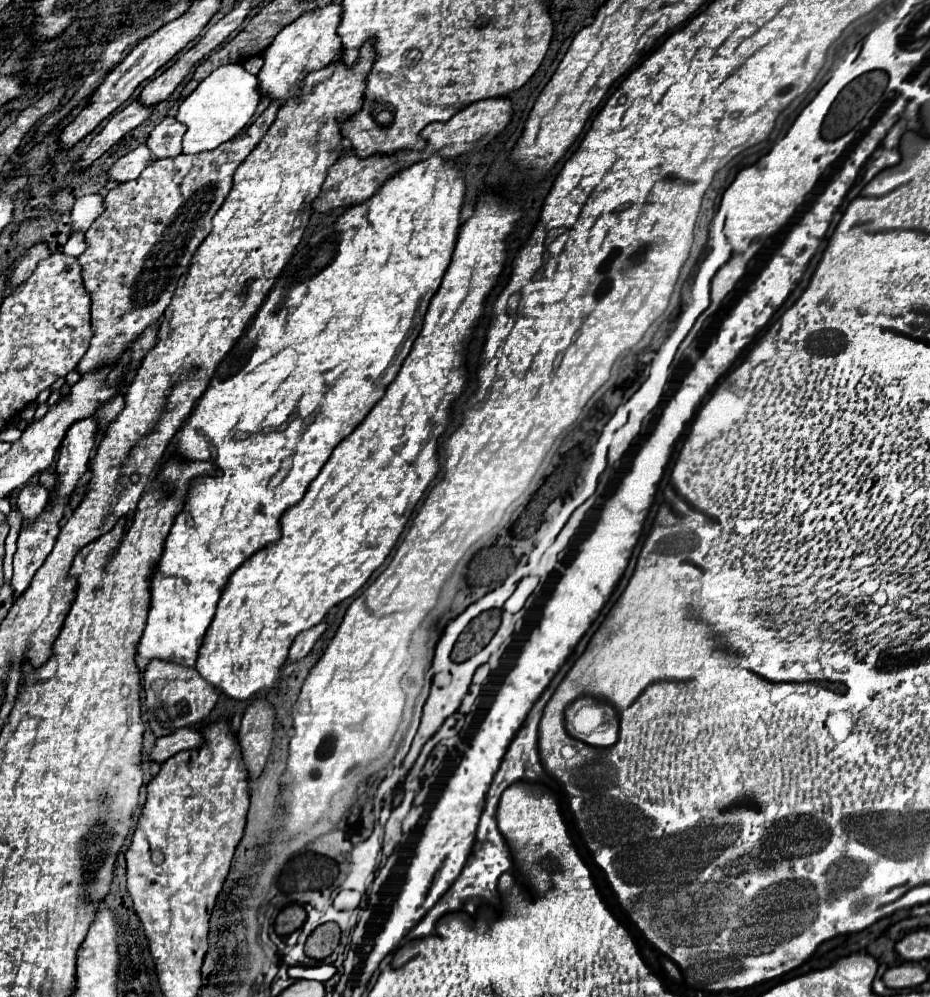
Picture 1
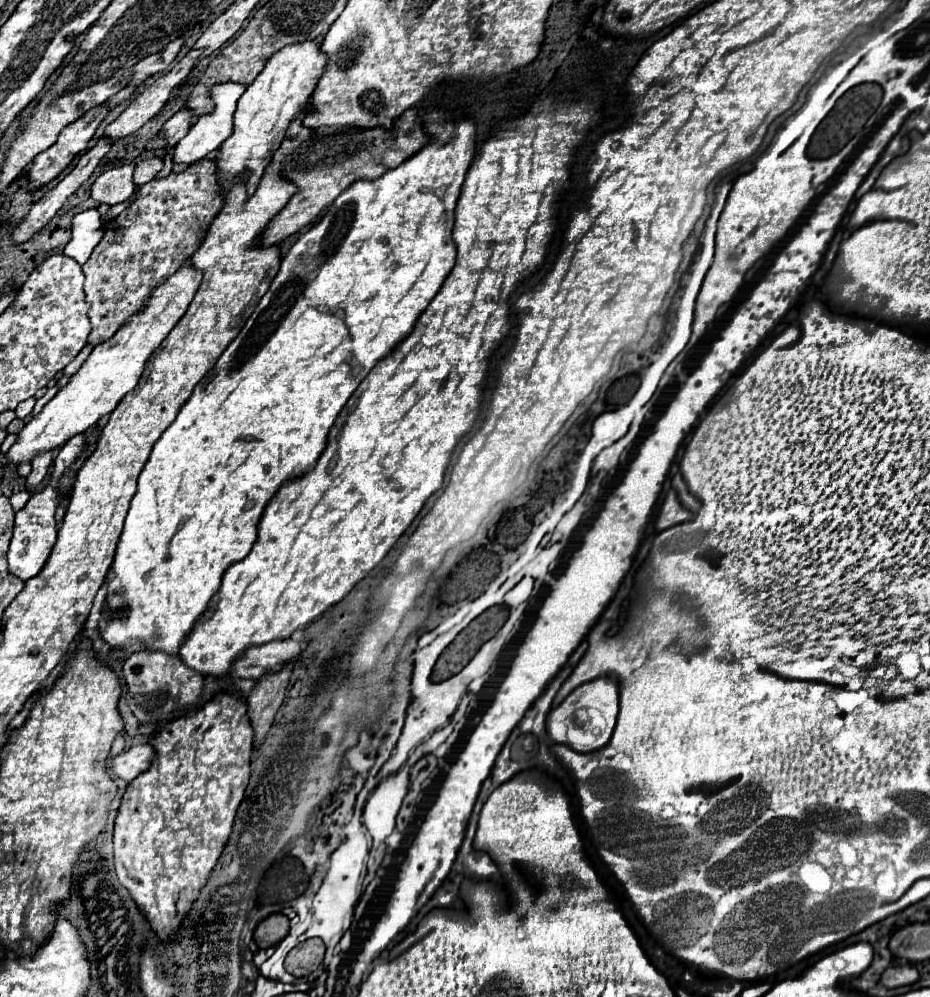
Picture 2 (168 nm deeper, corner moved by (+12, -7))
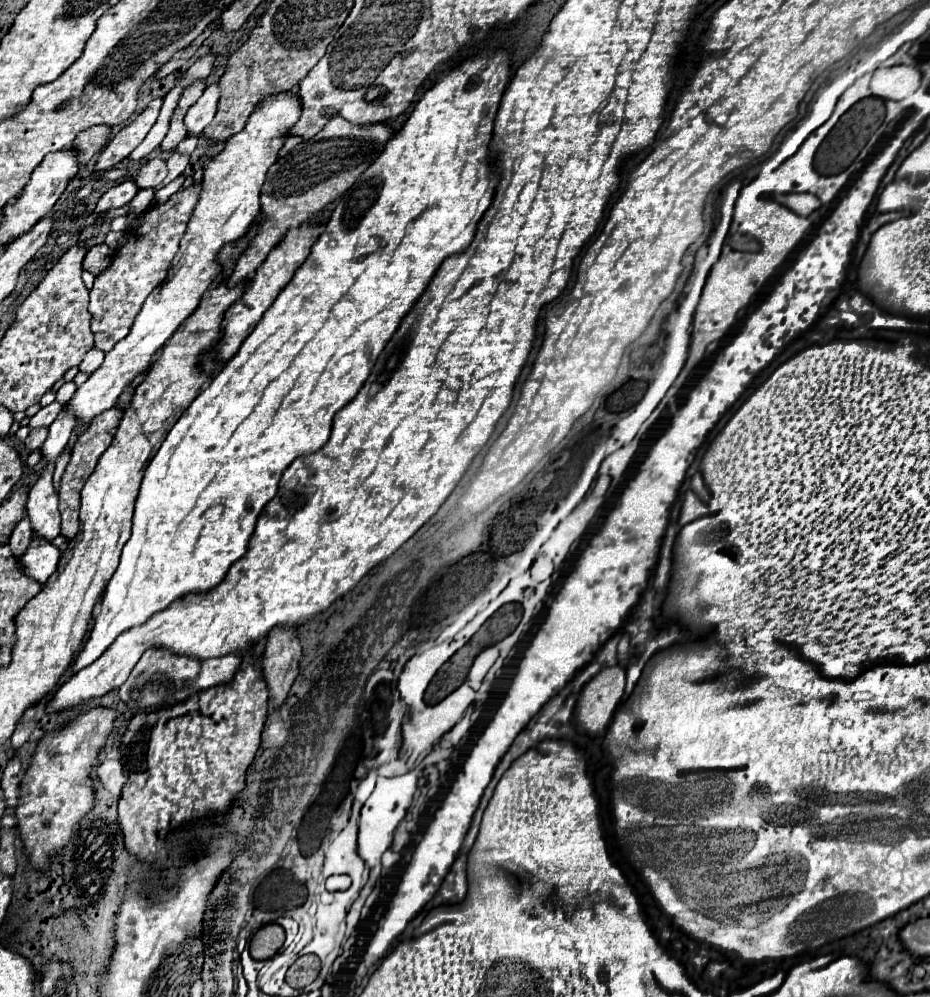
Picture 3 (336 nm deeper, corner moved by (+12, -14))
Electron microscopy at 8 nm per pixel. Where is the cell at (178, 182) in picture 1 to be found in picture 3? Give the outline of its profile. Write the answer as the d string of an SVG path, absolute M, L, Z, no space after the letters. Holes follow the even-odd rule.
M190 186L186 190L178 190L164 206L146 210L144 224L138 226L130 234L130 240L114 252L110 268L96 278L94 288L90 292L90 314L92 334L98 350L110 352L116 346L116 342L128 336L144 300L166 278L166 272L172 264L172 258L178 252L178 244L184 236L186 224L198 202L198 196L200 186Z

